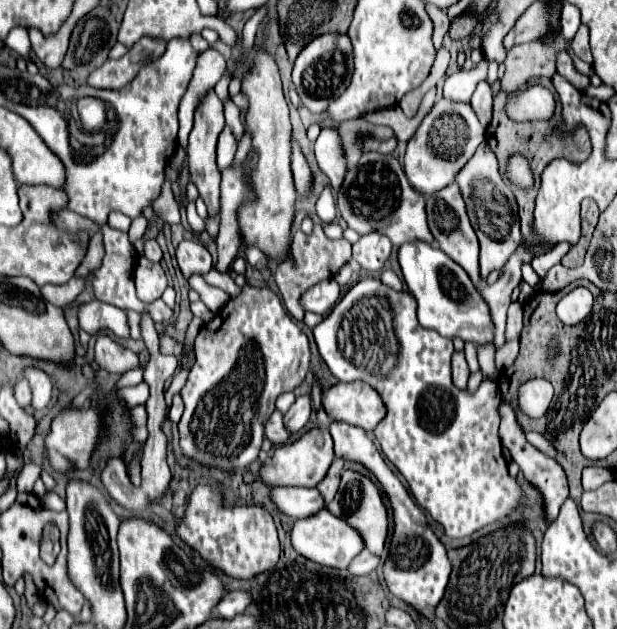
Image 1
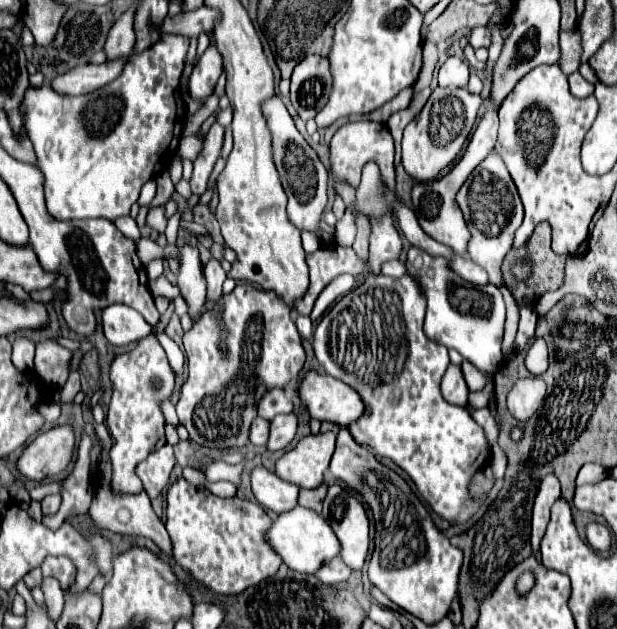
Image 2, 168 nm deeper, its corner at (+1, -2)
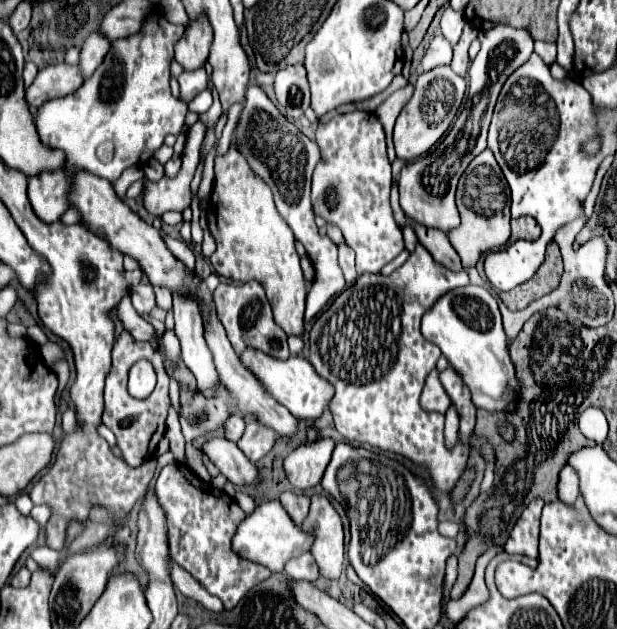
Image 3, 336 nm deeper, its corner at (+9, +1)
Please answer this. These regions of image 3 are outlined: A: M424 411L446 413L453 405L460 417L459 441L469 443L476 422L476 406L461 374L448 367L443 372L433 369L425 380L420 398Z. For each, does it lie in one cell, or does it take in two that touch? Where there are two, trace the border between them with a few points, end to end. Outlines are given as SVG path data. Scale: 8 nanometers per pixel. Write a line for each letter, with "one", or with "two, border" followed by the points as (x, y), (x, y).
A: two, border (440, 372), (438, 375), (440, 384), (452, 404)

